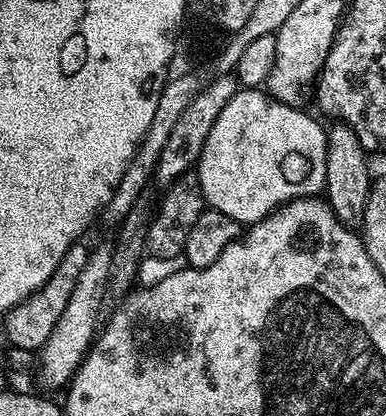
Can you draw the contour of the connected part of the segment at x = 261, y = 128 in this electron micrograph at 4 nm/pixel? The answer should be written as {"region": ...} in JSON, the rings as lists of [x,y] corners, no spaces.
{"region":[[[261,89],[238,90],[237,95],[223,105],[223,113],[219,113],[215,125],[211,125],[211,133],[207,133],[207,141],[195,164],[206,204],[212,210],[227,213],[236,223],[252,225],[292,199],[320,196],[325,190],[327,173],[326,128],[320,127],[307,112],[281,103]]]}

